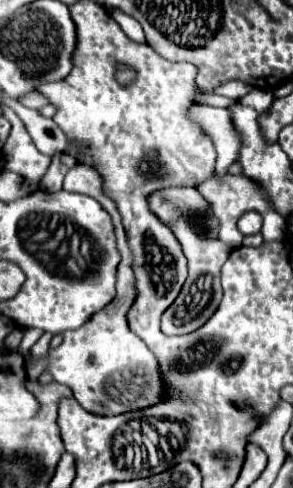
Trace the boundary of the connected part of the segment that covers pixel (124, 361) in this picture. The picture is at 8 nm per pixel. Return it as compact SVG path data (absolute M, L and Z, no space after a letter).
M74 166L64 178L64 190L86 194L102 204L102 208L112 216L116 226L116 242L120 252L120 264L116 268L116 296L112 302L98 310L82 328L74 332L64 332L64 342L58 348L52 348L46 356L34 358L26 354L26 374L28 378L38 378L42 372L48 372L56 382L72 388L76 402L98 416L116 416L130 410L146 408L158 402L162 392L162 382L152 352L126 328L126 312L134 302L134 274L130 268L130 248L126 244L124 228L116 206L102 194L102 180L98 172L92 172L88 166Z

